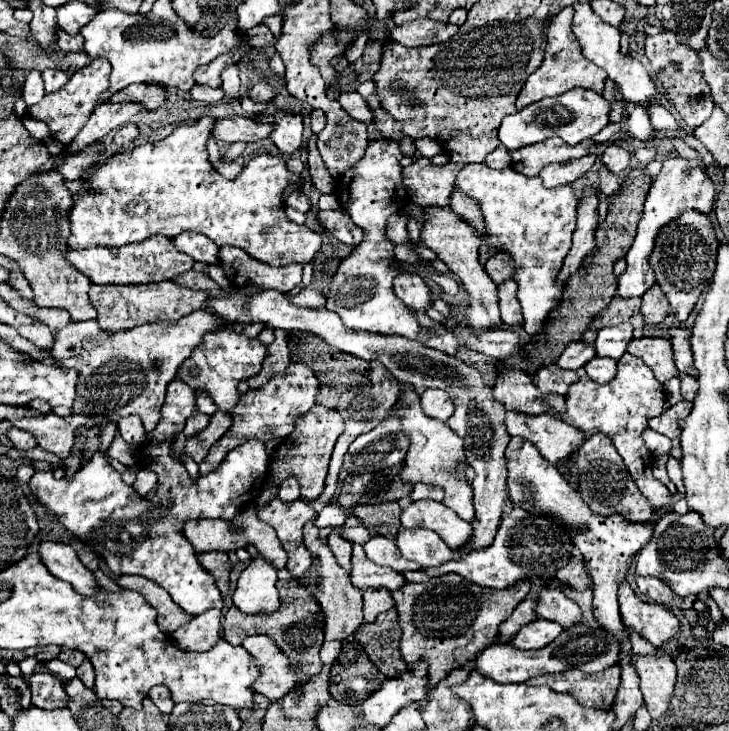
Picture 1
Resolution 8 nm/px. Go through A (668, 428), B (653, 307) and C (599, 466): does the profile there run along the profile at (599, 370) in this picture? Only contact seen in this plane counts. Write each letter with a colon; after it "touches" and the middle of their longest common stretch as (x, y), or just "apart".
A: apart
B: apart
C: apart

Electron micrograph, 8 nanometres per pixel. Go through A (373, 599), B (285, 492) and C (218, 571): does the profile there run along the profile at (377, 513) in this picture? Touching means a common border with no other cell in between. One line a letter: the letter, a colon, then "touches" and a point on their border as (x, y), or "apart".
A: apart
B: apart
C: apart

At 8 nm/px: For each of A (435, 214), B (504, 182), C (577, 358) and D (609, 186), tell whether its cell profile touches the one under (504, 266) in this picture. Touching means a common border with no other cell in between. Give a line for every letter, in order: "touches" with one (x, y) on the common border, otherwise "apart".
A: touches (489, 276)
B: touches (512, 260)
C: apart
D: apart

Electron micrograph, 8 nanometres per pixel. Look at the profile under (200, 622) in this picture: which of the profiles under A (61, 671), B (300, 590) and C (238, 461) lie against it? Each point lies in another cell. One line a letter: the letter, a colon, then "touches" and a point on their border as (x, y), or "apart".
A: apart
B: touches (221, 625)
C: touches (206, 611)

